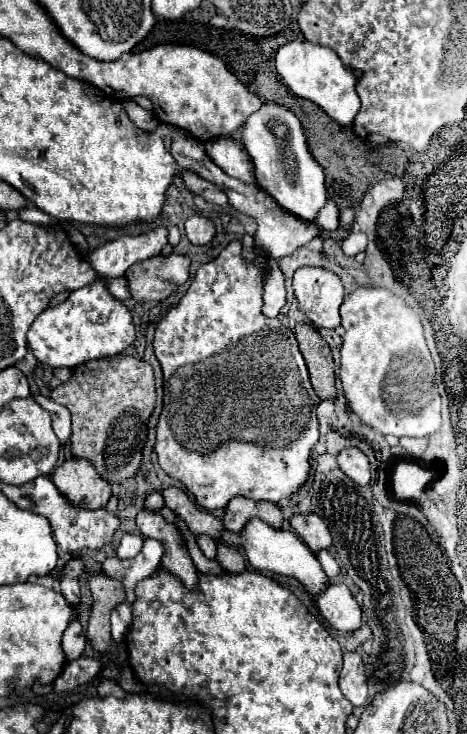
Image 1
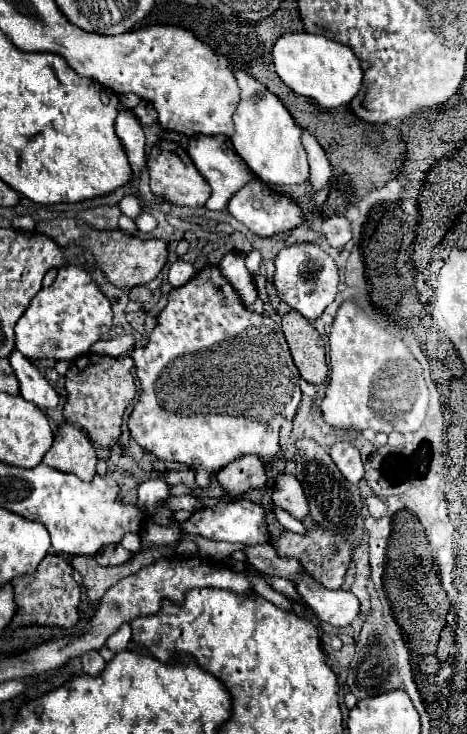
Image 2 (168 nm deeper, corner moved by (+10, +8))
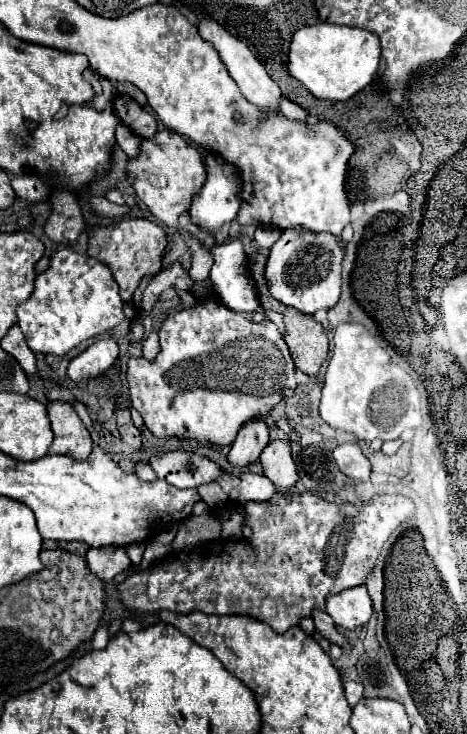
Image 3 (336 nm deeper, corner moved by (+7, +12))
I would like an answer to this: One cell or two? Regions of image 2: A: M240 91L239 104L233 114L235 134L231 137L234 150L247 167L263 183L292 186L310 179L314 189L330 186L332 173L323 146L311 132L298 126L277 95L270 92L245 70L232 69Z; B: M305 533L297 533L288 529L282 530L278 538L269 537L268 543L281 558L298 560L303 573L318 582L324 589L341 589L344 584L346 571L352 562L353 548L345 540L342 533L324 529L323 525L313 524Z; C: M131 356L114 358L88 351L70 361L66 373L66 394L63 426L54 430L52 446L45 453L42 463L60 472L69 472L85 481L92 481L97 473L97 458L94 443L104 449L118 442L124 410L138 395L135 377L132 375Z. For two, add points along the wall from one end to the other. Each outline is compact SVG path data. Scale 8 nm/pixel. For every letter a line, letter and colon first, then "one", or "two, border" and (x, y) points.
A: two, border (302, 128), (300, 130), (300, 141), (307, 159), (309, 178)
B: one
C: two, border (66, 423), (76, 424), (93, 441)

